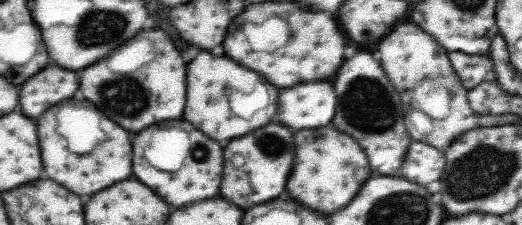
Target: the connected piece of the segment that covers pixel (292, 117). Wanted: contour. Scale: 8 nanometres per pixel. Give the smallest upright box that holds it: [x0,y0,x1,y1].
[279,80,335,128]

